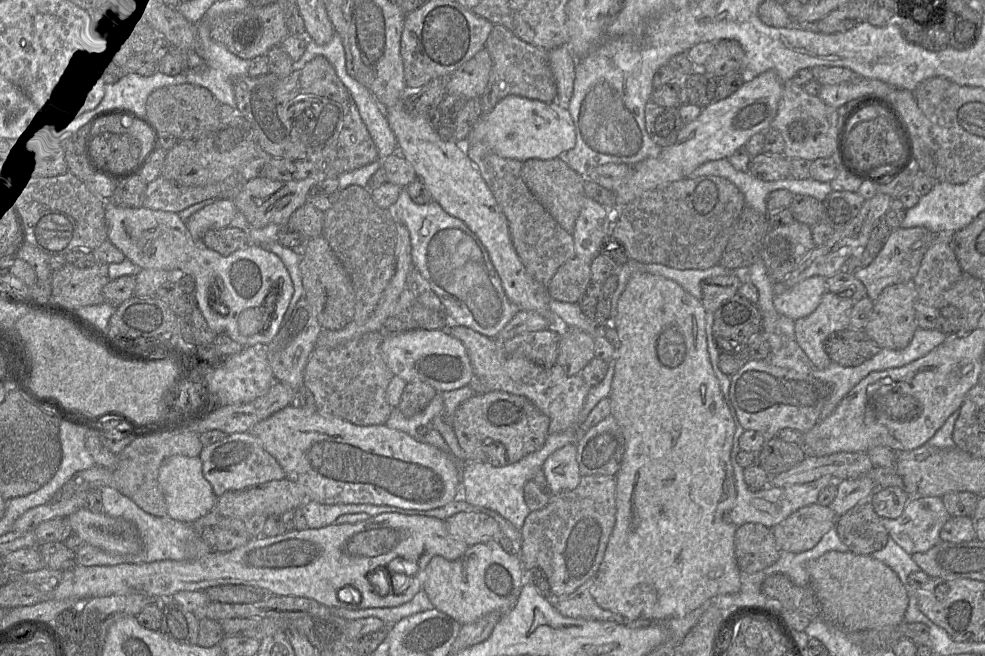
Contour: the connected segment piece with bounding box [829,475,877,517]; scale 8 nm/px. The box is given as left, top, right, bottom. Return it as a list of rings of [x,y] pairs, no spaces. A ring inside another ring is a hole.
[[[867,475],[837,481],[837,487],[836,497],[829,505],[837,517],[844,515],[858,503],[869,500],[877,489],[873,480]]]

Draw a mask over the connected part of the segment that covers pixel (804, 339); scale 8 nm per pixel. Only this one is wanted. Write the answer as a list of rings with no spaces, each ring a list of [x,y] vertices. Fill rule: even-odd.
[[[826,291],[817,306],[809,315],[795,320],[795,336],[797,343],[805,352],[815,369],[825,369],[831,359],[824,349],[824,343],[827,337],[833,332],[844,330],[850,327],[850,311],[854,301],[849,297]]]

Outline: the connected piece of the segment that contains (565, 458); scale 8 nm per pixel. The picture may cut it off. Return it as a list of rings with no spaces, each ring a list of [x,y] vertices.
[[[575,443],[568,444],[552,453],[543,463],[542,472],[548,484],[550,497],[570,492],[580,483]]]

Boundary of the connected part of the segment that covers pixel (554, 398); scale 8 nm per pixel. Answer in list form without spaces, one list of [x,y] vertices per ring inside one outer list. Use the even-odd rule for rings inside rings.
[[[449,323],[447,331],[463,343],[474,377],[490,392],[502,391],[527,398],[549,418],[549,435],[575,426],[590,390],[580,374],[568,376],[557,364],[545,368],[523,357],[513,357],[505,352],[503,343],[464,326]]]

